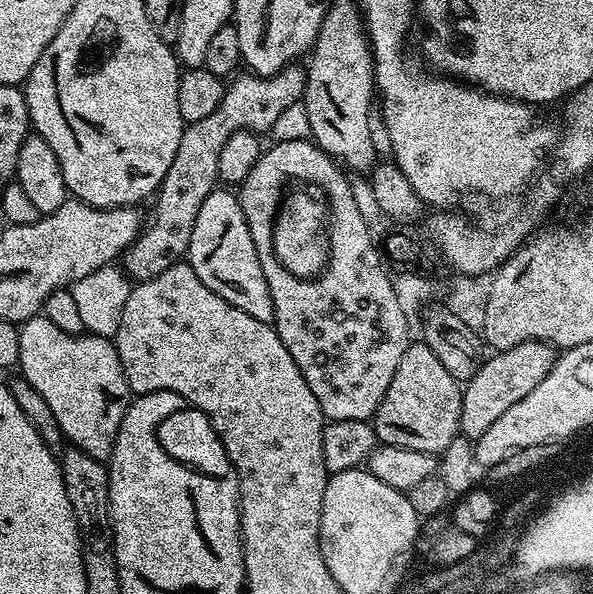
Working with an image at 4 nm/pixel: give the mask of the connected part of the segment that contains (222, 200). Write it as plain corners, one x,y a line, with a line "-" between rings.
215,189
209,194
207,201
203,201
203,206
199,208
199,217
195,217
195,229
191,229
187,262
191,269
195,269
199,281
203,281
207,289
223,297
223,301
235,305
235,309
243,309
243,313
251,313
251,317
259,321
272,324
271,289
267,289
267,277
263,277
263,265
259,265
259,253
255,253
255,241
251,241
251,229
247,225
240,198
229,191
232,190

